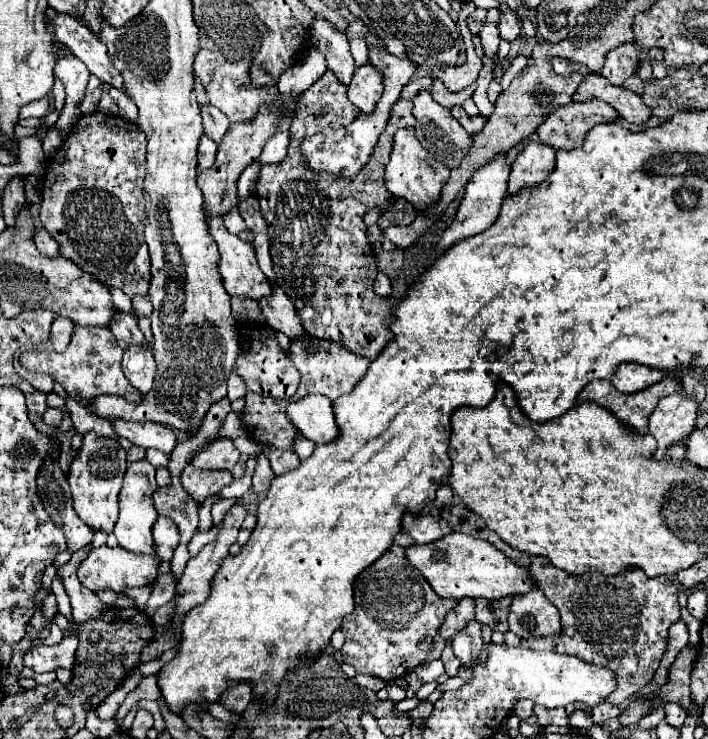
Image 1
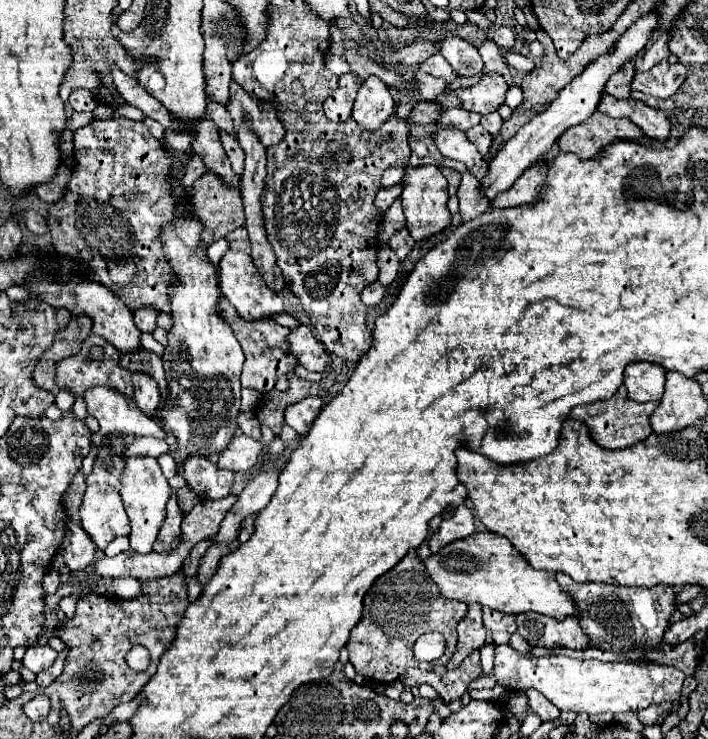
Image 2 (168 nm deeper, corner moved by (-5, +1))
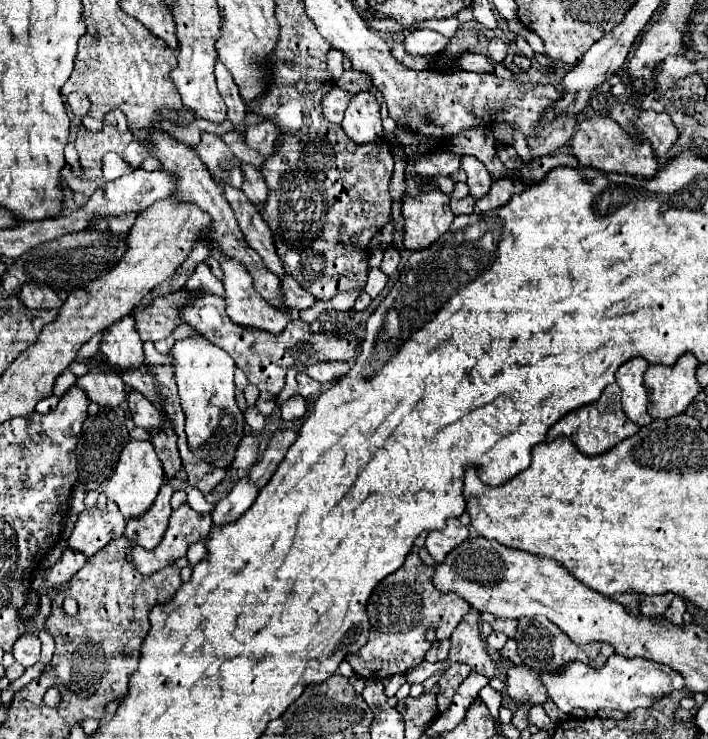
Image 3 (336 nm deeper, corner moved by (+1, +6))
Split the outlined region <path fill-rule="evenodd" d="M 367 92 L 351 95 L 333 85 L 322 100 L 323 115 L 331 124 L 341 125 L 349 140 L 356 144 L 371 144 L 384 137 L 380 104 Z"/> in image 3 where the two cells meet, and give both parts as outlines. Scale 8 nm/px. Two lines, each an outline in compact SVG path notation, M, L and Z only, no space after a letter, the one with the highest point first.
M334 84L330 93L326 94L322 100L324 118L331 124L342 125L342 119L351 98L351 94Z
M368 90L352 96L341 125L349 140L361 145L383 139L385 130L378 103Z

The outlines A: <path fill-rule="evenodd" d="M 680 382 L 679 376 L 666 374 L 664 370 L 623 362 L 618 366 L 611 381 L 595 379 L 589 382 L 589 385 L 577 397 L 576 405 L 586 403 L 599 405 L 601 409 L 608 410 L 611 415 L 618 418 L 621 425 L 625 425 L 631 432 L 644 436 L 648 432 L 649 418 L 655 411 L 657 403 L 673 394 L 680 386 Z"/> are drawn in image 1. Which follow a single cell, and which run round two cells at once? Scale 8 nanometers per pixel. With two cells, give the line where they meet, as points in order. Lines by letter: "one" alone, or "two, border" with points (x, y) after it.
A: two, border (667, 374), (655, 384), (635, 393), (623, 393), (610, 383)

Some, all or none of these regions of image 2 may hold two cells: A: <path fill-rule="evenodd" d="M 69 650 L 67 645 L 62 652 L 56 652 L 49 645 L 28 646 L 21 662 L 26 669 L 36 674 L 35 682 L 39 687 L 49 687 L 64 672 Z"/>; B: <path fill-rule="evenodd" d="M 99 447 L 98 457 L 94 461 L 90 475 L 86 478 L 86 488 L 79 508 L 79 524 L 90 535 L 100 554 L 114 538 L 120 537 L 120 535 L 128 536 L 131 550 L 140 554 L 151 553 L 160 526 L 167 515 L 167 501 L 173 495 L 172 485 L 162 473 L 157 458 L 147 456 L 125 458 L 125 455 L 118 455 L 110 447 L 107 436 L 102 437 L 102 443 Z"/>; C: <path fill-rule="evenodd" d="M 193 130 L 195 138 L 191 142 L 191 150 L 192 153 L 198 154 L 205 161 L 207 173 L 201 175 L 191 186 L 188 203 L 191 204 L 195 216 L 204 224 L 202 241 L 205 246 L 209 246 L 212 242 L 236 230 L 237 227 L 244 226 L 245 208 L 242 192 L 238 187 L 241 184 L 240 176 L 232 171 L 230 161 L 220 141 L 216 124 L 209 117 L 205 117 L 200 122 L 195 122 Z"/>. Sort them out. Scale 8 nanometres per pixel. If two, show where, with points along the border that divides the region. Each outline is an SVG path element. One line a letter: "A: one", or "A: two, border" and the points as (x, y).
A: two, border (58, 652), (51, 666), (40, 670), (36, 674)
B: two, border (126, 458), (124, 470), (119, 478), (119, 494), (130, 528), (127, 535)
C: two, border (207, 170), (214, 172), (225, 183), (237, 187)

